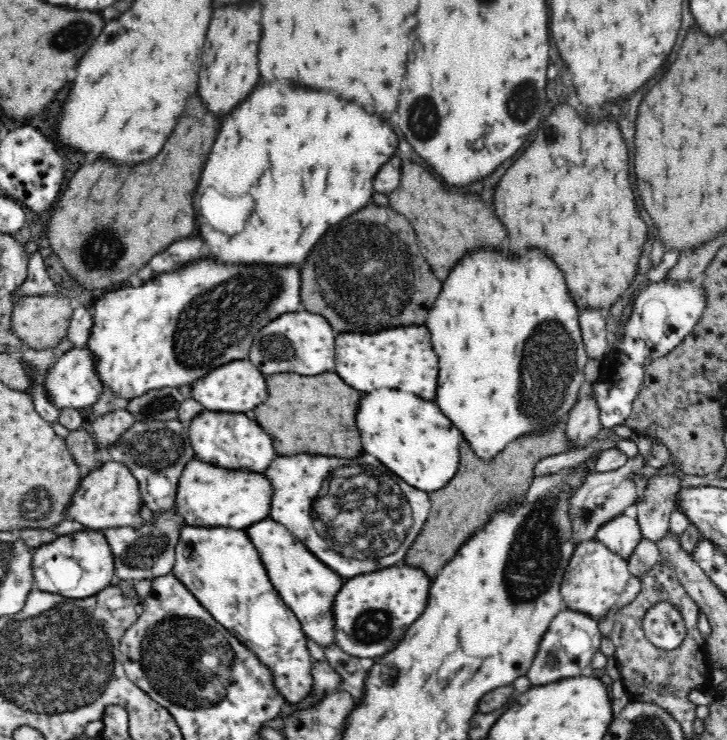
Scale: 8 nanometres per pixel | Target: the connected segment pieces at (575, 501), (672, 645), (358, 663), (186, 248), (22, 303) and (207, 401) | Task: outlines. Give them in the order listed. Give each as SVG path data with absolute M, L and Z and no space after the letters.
M641 454L635 457L628 457L626 464L616 470L606 472L590 472L590 474L571 492L568 499L569 516L571 517L571 527L573 530L573 542L575 546L580 542L592 540L596 536L600 526L610 522L616 516L633 509L638 498L636 485L632 475L642 474L640 469L648 463Z
M660 601L645 612L641 622L642 637L662 650L676 650L686 636L685 622L675 605Z
M336 644L324 648L326 661L334 671L342 677L340 691L346 691L353 695L356 701L361 701L365 694L365 679L369 668L374 665L372 658L360 659L344 652Z
M186 238L186 240L174 242L162 254L154 256L150 260L150 268L156 274L172 272L176 268L184 268L184 266L192 264L194 260L200 260L202 256L204 256L204 244L202 244L202 240L198 240L198 238Z
M58 285L56 294L38 294L38 296L25 296L16 302L11 314L11 329L23 342L24 347L42 350L42 348L57 349L62 338L67 336L67 330L73 315L74 307L66 292Z
M234 360L228 362L216 370L212 370L208 376L196 380L192 384L192 396L208 410L222 410L222 412L246 412L254 410L258 404L262 404L268 398L266 392L266 378L264 374L252 366L248 360Z

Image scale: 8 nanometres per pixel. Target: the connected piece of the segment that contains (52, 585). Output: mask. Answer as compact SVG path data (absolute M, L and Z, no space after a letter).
M102 530L59 535L54 542L33 548L32 575L38 590L74 599L94 596L116 581L113 554Z

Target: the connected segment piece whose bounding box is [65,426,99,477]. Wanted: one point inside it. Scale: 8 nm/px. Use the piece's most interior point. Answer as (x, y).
(81, 445)

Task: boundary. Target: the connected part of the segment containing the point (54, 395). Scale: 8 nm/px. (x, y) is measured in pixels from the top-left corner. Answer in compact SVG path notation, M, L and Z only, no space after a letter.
M87 347L76 348L60 353L58 360L47 370L43 380L45 397L56 408L75 408L82 410L98 402L105 389L95 369L95 358Z

